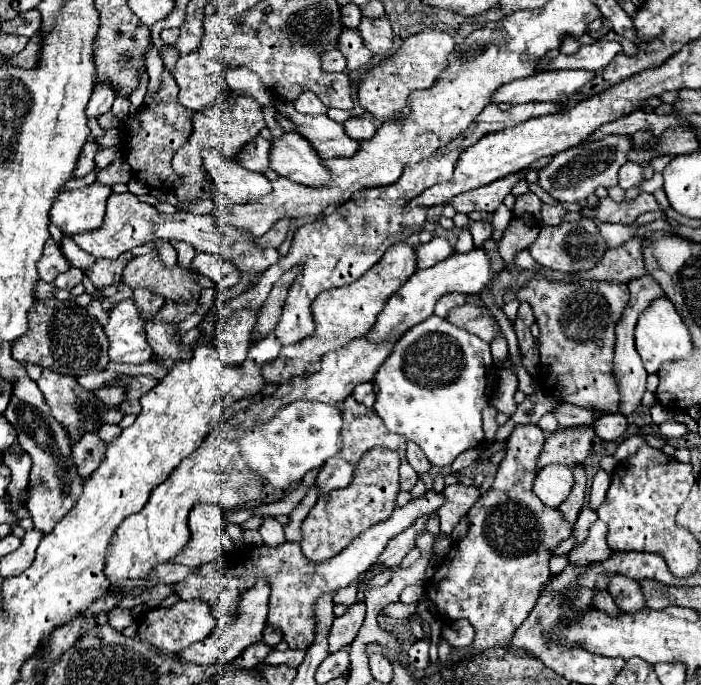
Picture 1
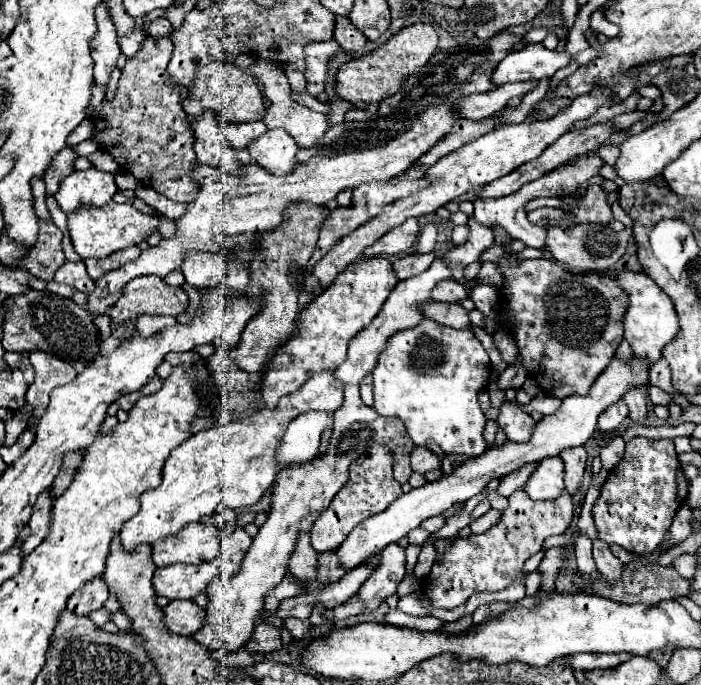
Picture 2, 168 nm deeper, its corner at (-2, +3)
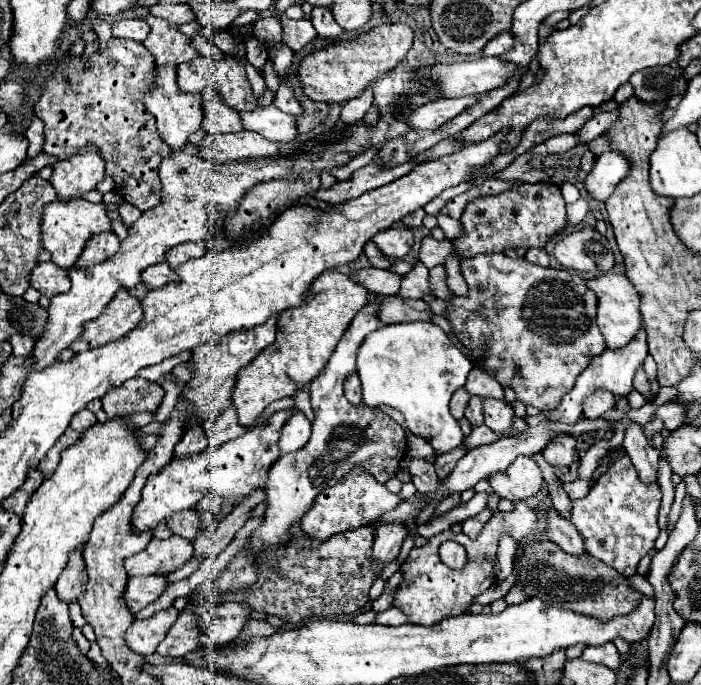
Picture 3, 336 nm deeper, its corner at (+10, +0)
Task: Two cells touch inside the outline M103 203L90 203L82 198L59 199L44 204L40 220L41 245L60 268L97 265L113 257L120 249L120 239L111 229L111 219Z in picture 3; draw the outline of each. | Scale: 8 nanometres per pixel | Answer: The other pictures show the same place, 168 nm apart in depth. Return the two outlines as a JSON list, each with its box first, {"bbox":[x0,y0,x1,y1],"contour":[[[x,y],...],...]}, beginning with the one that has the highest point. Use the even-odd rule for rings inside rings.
[{"bbox":[40,198,112,270],"contour":[[[57,198],[51,203],[44,204],[40,220],[41,245],[52,256],[50,261],[66,270],[73,267],[92,234],[105,233],[105,230],[112,231],[111,219],[106,210],[105,204],[90,203],[82,198],[66,200]]]},{"bbox":[75,230,120,267],"contour":[[[105,230],[105,233],[92,234],[75,264],[78,267],[97,265],[113,257],[118,249],[120,249],[120,239],[113,232]]]}]

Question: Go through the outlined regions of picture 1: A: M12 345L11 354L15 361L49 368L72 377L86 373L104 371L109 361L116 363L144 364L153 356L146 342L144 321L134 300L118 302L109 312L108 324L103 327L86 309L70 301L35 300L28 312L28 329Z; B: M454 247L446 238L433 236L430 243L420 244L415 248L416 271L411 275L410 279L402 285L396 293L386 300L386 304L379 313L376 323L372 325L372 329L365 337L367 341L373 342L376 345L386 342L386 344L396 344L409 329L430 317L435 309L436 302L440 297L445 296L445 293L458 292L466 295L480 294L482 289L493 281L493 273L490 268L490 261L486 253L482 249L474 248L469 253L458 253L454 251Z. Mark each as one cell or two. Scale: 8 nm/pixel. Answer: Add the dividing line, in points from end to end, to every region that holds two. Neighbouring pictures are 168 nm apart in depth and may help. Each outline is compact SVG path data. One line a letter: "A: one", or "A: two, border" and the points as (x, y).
A: two, border (103, 327), (103, 331), (108, 339), (109, 360)
B: two, border (454, 252), (427, 268), (416, 270)

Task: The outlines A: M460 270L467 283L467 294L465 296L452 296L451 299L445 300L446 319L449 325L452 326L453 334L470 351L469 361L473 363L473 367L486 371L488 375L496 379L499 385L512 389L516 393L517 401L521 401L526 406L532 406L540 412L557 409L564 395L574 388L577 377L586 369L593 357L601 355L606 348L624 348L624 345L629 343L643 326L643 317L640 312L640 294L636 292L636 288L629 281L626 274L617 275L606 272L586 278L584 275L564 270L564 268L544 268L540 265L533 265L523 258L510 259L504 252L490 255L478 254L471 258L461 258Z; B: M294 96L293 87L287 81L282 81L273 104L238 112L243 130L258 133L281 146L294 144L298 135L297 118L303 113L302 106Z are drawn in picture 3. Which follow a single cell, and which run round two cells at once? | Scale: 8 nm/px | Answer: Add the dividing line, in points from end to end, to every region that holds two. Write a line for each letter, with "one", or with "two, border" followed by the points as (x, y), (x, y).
A: two, border (586, 278), (585, 285), (595, 296), (595, 322), (603, 336), (606, 347)
B: two, border (272, 105), (284, 111), (296, 118)

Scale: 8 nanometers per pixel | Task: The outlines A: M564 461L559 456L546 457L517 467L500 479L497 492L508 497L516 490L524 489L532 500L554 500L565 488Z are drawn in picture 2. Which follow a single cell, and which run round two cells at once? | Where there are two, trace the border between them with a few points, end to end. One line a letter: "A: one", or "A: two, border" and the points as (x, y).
A: two, border (539, 461), (531, 475), (523, 488)

